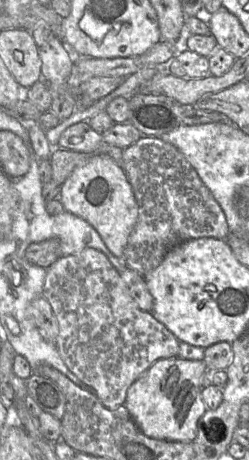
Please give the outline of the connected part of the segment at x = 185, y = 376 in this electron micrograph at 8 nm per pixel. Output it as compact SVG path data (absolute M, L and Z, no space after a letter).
M171 357L156 361L129 387L124 406L141 432L152 439L192 443L197 424L207 411L202 399L201 377L207 370L203 360Z

